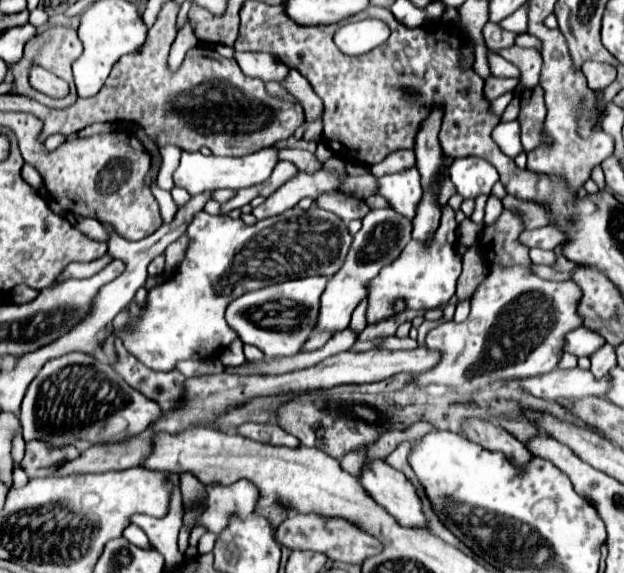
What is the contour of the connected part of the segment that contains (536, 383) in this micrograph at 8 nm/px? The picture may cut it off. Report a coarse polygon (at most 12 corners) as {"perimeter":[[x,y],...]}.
{"perimeter":[[580,367],[526,377],[518,387],[542,401],[606,397],[608,377],[596,381]]}

